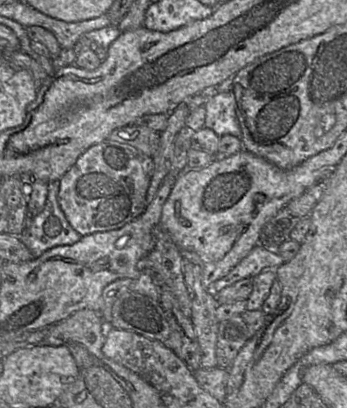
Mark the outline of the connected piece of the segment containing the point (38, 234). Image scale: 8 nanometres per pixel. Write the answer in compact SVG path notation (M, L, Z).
M59 181L48 183L47 200L43 210L38 215L33 218L29 217L27 209L26 228L18 237L30 250L34 259L56 246L73 245L82 238L82 235L70 225L58 203L59 187Z

